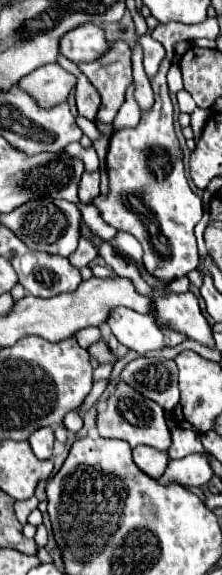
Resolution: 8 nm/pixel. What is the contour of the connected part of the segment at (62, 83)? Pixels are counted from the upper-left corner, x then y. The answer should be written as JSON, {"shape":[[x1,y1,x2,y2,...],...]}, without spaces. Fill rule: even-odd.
{"shape":[[60,64,40,66,36,72,30,72,18,82,18,86,28,92,42,108,52,108,64,102,74,84,76,78,70,72,62,70]]}

